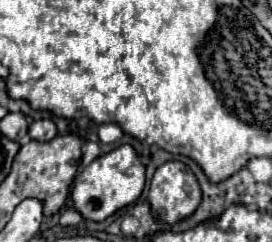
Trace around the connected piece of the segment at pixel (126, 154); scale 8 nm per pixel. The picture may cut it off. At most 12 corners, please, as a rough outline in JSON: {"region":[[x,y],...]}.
{"region":[[120,145],[74,179],[74,209],[104,221],[144,189],[144,165]]}

